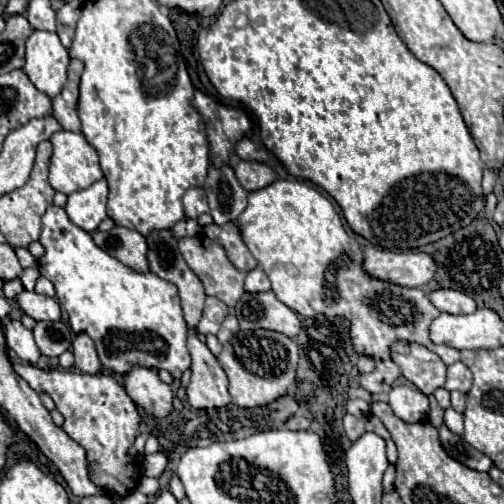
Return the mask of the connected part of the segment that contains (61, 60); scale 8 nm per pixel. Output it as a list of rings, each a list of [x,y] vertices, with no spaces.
[[[35,30],[27,40],[27,62],[23,72],[37,90],[53,98],[67,82],[69,60],[67,48],[61,44],[55,32]]]

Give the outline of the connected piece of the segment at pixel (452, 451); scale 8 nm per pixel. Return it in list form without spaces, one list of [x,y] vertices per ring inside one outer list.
[[[445,424],[439,428],[439,438],[441,438],[443,448],[449,452],[449,456],[459,460],[467,468],[473,468],[473,470],[479,470],[479,472],[489,472],[489,468],[493,466],[493,462],[483,452],[475,450],[461,436],[453,434]]]

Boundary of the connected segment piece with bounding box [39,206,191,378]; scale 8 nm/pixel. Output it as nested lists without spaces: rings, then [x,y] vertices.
[[[49,206],[43,216],[43,232],[39,242],[45,248],[45,254],[39,258],[41,274],[47,276],[57,292],[59,304],[69,314],[69,324],[75,334],[85,332],[93,338],[97,346],[99,360],[103,368],[125,374],[131,366],[147,366],[147,368],[165,368],[173,374],[173,378],[181,378],[181,374],[191,366],[191,356],[185,346],[187,340],[187,324],[183,318],[183,310],[179,304],[179,292],[175,284],[169,284],[167,280],[159,278],[157,274],[149,272],[137,272],[125,264],[121,264],[117,258],[109,256],[105,250],[95,246],[91,236],[77,228],[67,212],[59,206]]]

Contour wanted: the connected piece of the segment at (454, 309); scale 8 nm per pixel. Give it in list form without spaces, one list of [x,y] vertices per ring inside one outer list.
[[[439,288],[433,290],[429,294],[429,300],[433,302],[433,306],[441,312],[447,314],[473,314],[477,304],[471,296],[467,296],[465,292],[457,292],[451,288]]]

